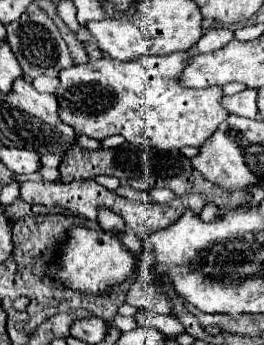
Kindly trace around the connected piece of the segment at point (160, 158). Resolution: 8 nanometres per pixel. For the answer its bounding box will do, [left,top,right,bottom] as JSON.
[59,143,193,195]

